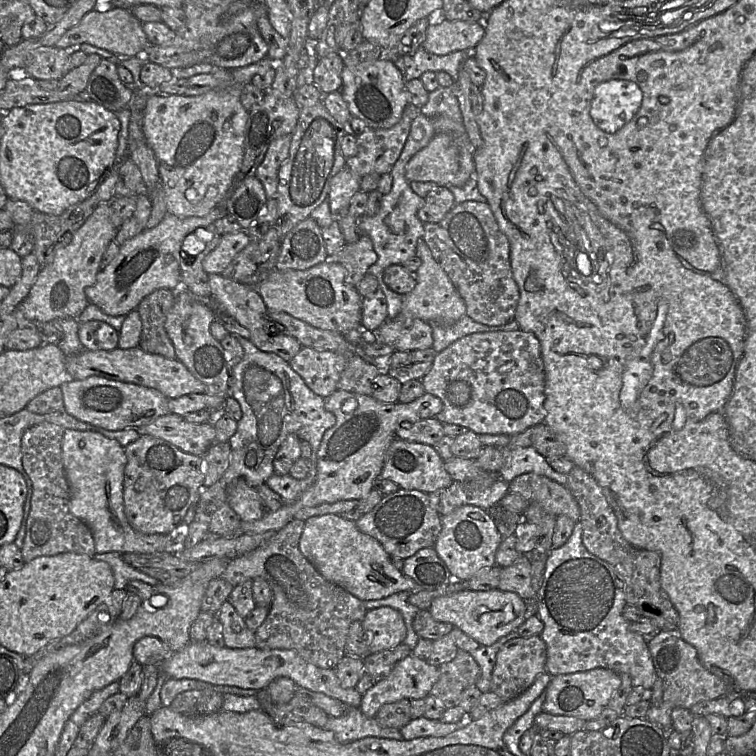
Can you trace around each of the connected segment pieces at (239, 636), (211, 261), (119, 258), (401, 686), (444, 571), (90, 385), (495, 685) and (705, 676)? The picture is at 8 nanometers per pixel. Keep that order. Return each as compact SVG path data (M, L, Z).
M229 600L223 603L216 620L222 625L225 646L232 649L256 647L255 632L251 631Z
M246 231L222 235L219 244L203 260L203 269L208 274L221 274L228 264L250 242Z
M224 204L217 205L203 217L177 217L166 212L161 222L152 229L145 229L120 246L118 254L101 269L96 282L85 289L89 303L111 316L126 316L135 310L144 297L158 289L179 291L181 274L179 260L185 238L197 228L209 228L227 215Z
M412 654L396 663L390 674L363 694L360 705L366 717L374 717L379 709L401 699L423 699L440 675L439 667Z
M433 547L422 548L404 559L402 573L425 590L433 590L452 582L452 574Z
M90 376L72 380L60 386L63 394L63 409L76 419L110 431L137 429L160 416L171 413L168 398L160 391L133 383Z
M540 636L517 637L506 642L496 655L491 676L491 692L508 702L526 691L542 673L546 672L547 648Z
M679 629L656 631L653 636L645 637L657 673L657 680L651 690L651 705L647 719L670 734L673 731L671 718L673 709L677 707L690 709L699 702L724 696L727 694L727 685L721 677L704 667L696 648L682 638Z

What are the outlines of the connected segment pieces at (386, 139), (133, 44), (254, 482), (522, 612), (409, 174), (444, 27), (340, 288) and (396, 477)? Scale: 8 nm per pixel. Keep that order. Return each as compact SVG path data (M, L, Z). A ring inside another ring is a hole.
M408 103L401 120L393 127L366 127L365 131L356 137L358 152L355 156L346 158L346 166L360 178L370 173L390 173L403 150L412 121L419 114L420 108Z
M111 8L107 11L95 11L87 13L74 27L66 31L57 41L56 47L66 49L70 46L91 44L105 49L115 55L127 57L143 56L149 46L148 39L142 29L142 23L129 9Z
M234 335L240 342L244 355L240 362L232 368L230 378L229 396L238 401L242 410L242 418L238 421L235 434L230 438L231 446L230 465L223 477L210 487L204 487L197 501L197 509L213 515L225 503L228 503L228 489L237 479L243 478L248 485L257 488L266 483L269 488L279 494L285 503L295 502L302 493L307 490L316 479L317 451L324 433L336 423L333 413L324 408L325 398L315 394L305 384L304 380L291 367L289 362L282 359L275 353L264 352L258 349L249 339L240 335ZM289 434L296 434L298 438L307 441L311 446L310 461L307 463L308 473L304 479L298 480L290 474L274 474L273 460L282 442Z
M498 589L488 591L462 590L434 599L429 607L432 617L452 624L480 645L490 646L501 637L516 631L528 618L529 604L518 594Z
M438 134L409 160L405 176L409 182L435 182L449 187L459 166L459 151L451 137Z
M442 20L429 25L424 49L436 55L446 55L455 51L469 51L477 46L484 36L484 22L465 22Z
M326 260L307 270L272 270L261 277L258 293L270 311L285 312L313 327L345 334L363 328L362 297L345 281L346 270L336 261Z
M394 438L390 443L380 478L389 479L400 488L406 490L420 490L426 494L438 489L449 488L454 481L444 468L444 461L431 445L409 442Z

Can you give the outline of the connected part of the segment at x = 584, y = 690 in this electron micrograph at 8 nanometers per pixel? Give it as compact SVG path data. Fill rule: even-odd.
M605 668L557 675L552 677L550 684L546 688L546 698L542 710L554 715L572 716L589 721L600 715L620 686L620 675Z

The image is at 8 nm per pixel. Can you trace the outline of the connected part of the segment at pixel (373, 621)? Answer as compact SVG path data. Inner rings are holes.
M379 607L366 612L362 620L368 638L370 654L391 649L406 637L402 614L392 607Z

